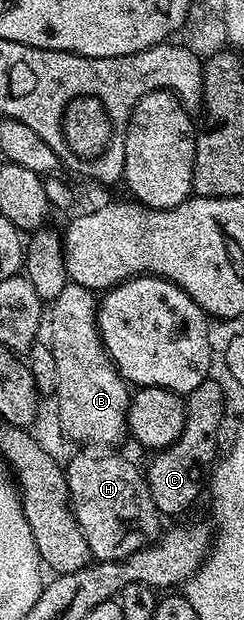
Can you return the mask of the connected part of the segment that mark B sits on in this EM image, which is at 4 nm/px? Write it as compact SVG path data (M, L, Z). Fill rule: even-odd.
M69 282L48 312L48 343L56 358L58 424L78 446L118 446L114 444L128 436L126 414L132 392L102 344L94 296L84 285Z

